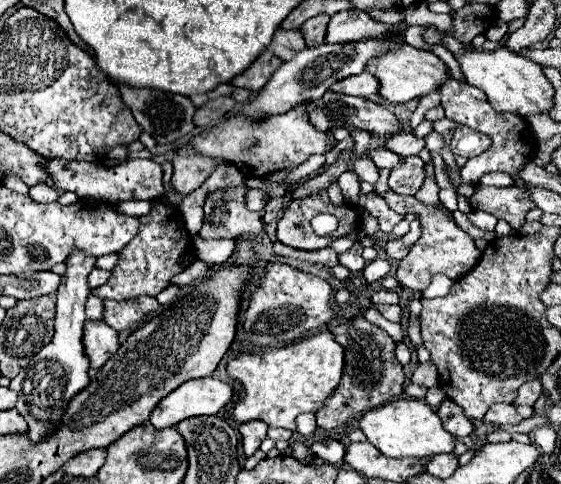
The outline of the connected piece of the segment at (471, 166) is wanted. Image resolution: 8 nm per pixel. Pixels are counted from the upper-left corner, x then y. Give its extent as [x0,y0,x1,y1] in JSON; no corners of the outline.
[439,80,535,186]

